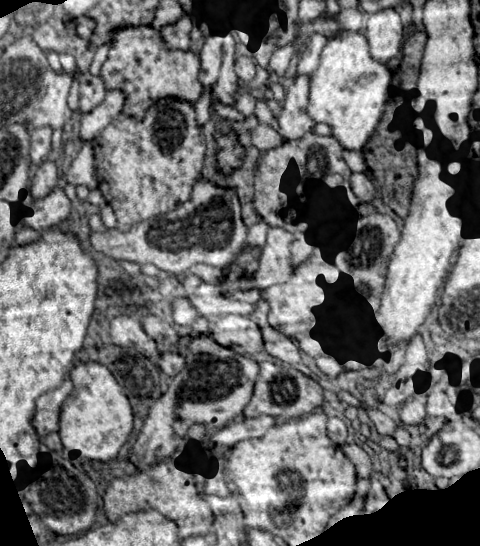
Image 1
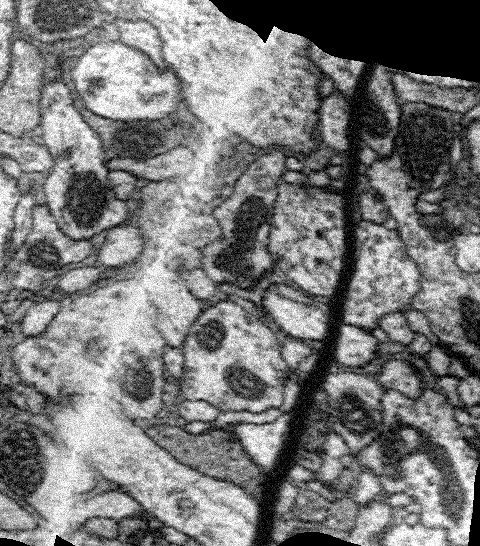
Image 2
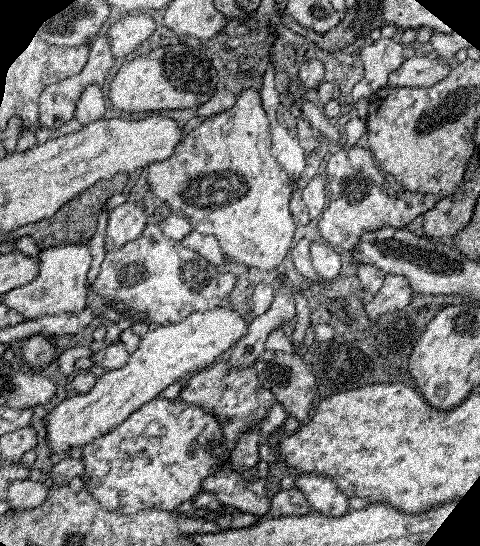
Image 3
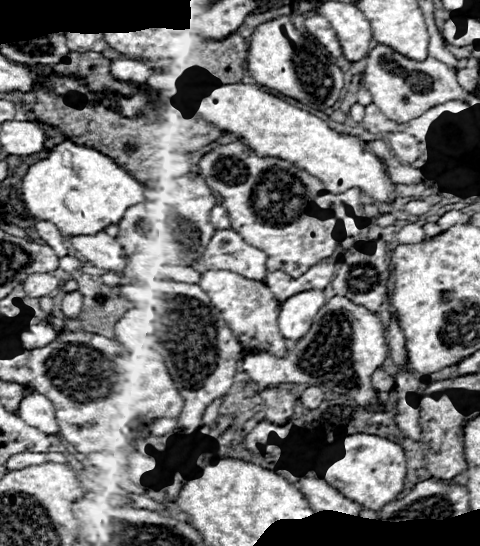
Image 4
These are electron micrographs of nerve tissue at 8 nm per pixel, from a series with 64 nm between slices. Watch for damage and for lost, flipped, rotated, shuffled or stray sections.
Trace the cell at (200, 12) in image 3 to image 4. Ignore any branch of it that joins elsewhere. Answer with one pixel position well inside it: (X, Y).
(353, 32)

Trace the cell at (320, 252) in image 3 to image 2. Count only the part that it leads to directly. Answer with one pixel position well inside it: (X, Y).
(124, 242)

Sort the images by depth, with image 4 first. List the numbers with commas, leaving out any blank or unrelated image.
4, 1, 2, 3

